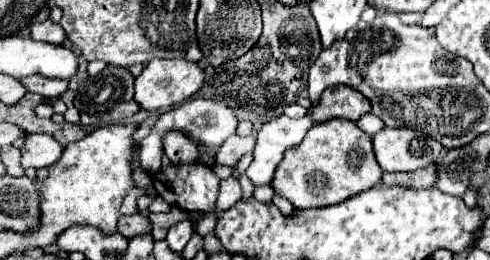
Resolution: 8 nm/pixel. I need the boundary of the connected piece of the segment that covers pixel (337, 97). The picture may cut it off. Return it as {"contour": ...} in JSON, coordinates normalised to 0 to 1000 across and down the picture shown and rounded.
{"contour":[[[688,327],[688,335],[671,335],[655,358],[655,381],[647,404],[635,412],[631,450],[647,481],[647,473],[659,473],[671,458],[729,465],[737,442],[745,442],[753,427],[757,427],[757,404],[733,350],[720,350],[720,335]]]}

